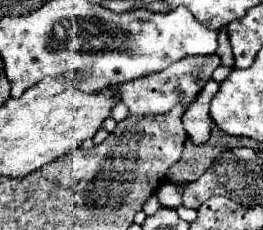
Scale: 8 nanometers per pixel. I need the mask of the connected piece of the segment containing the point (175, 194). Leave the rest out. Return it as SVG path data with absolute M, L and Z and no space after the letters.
M162 183L160 189L158 189L158 199L160 199L160 205L162 207L178 207L182 201L182 191L184 191L184 185L174 185L174 183Z

